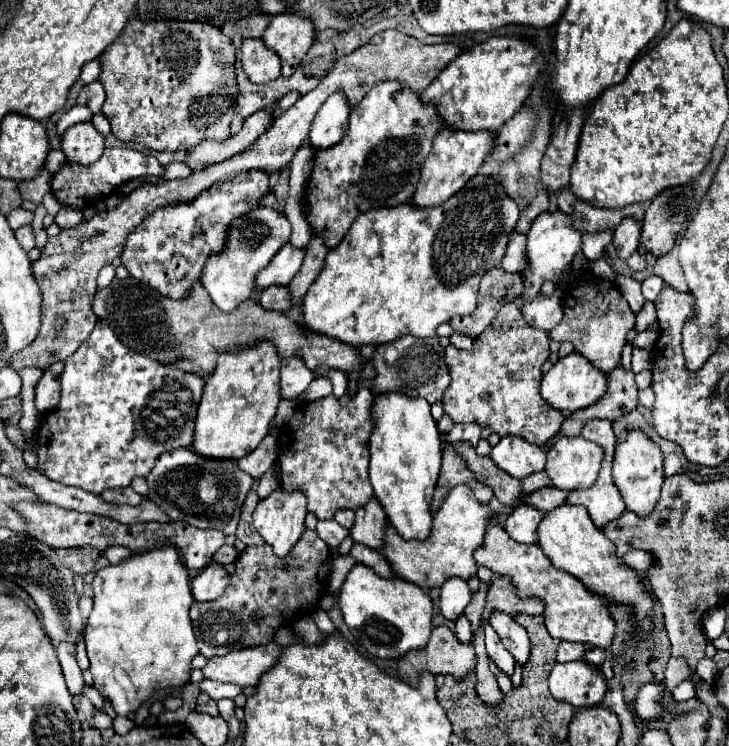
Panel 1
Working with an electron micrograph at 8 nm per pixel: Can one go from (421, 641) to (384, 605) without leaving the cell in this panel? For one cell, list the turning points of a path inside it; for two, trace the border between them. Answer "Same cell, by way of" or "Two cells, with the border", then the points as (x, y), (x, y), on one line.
Same cell, by way of (401, 622)

